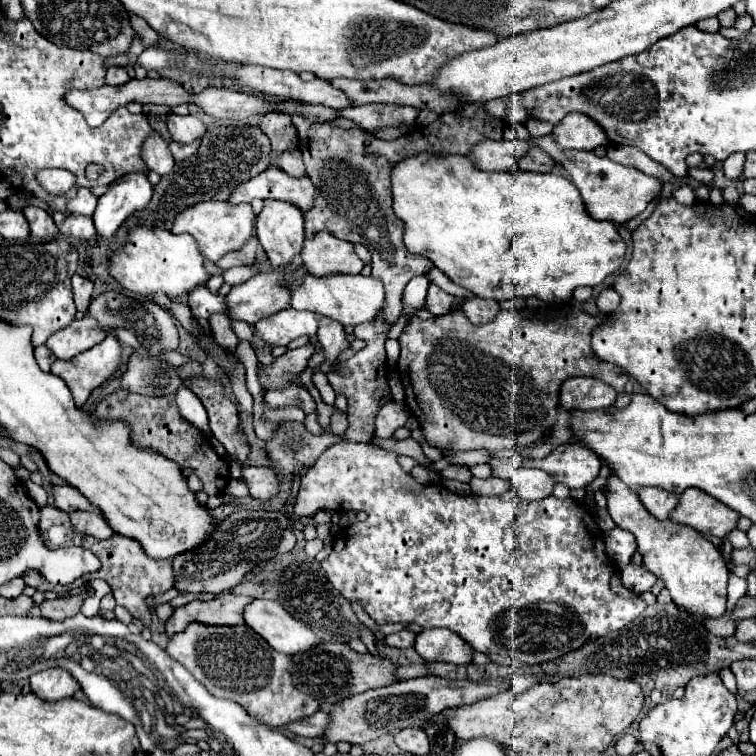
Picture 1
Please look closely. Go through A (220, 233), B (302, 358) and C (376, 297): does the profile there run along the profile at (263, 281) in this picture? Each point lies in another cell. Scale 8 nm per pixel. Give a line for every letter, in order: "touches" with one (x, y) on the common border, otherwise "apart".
A: apart
B: apart
C: touches (294, 286)

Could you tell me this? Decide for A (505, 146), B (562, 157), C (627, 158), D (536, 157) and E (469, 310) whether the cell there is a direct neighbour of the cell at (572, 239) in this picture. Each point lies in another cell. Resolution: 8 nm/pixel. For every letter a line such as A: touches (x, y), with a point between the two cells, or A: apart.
A: touches (483, 170)
B: touches (584, 204)
C: apart
D: touches (536, 171)
E: touches (487, 298)

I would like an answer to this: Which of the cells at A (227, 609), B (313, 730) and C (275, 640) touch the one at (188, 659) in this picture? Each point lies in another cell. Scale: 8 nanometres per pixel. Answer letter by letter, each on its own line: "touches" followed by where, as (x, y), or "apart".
A: touches (206, 623)
B: touches (303, 718)
C: touches (266, 640)

